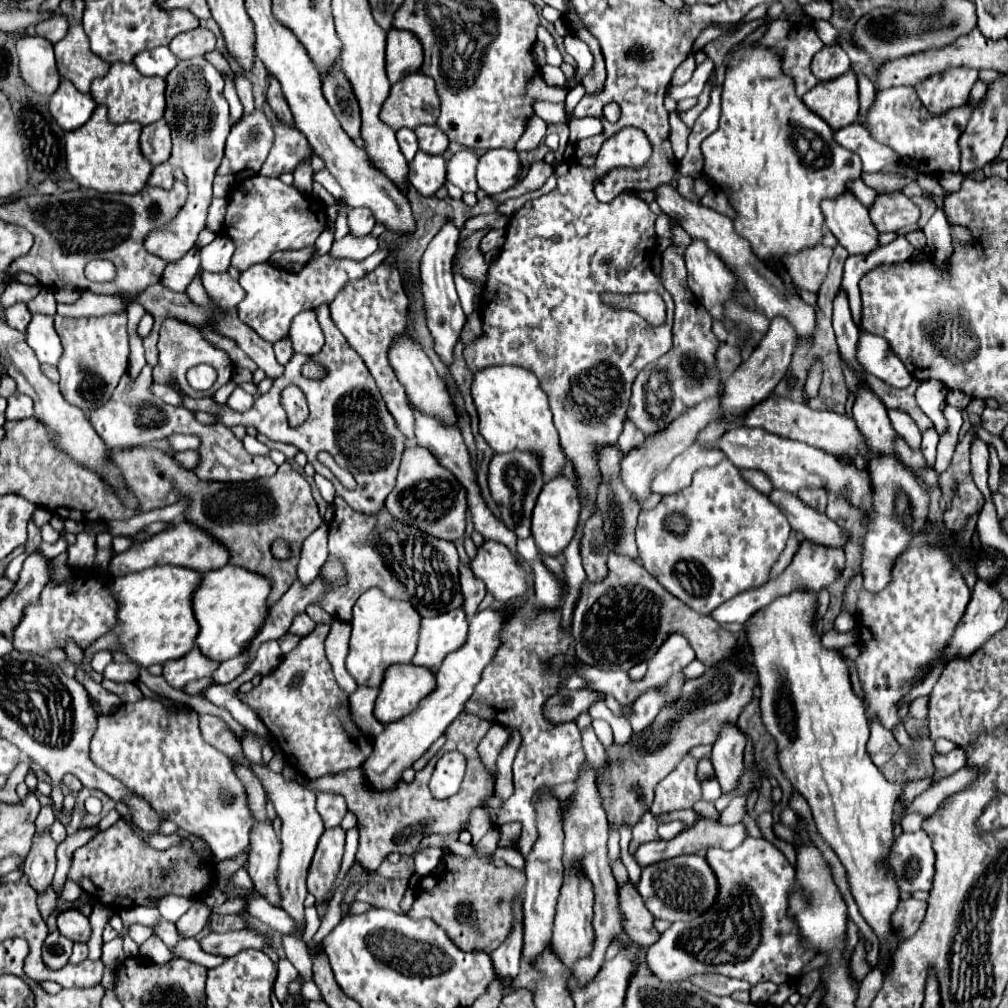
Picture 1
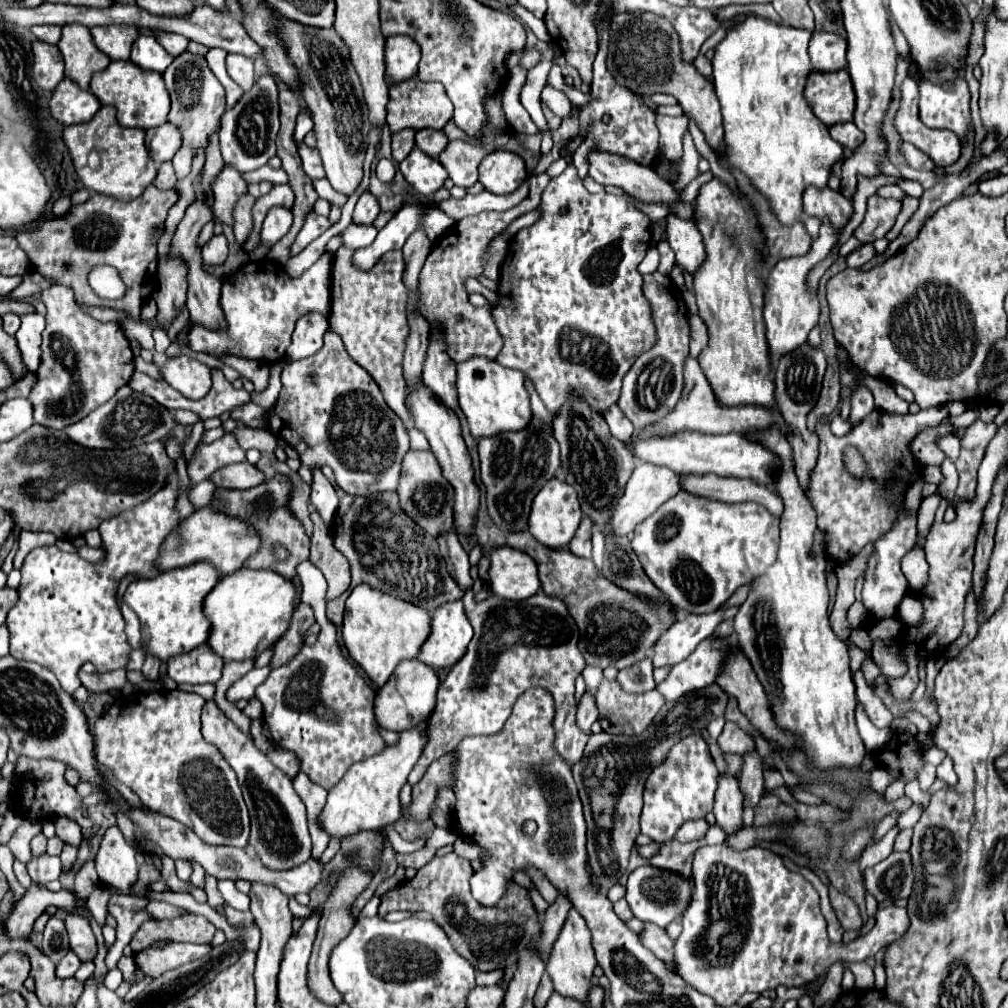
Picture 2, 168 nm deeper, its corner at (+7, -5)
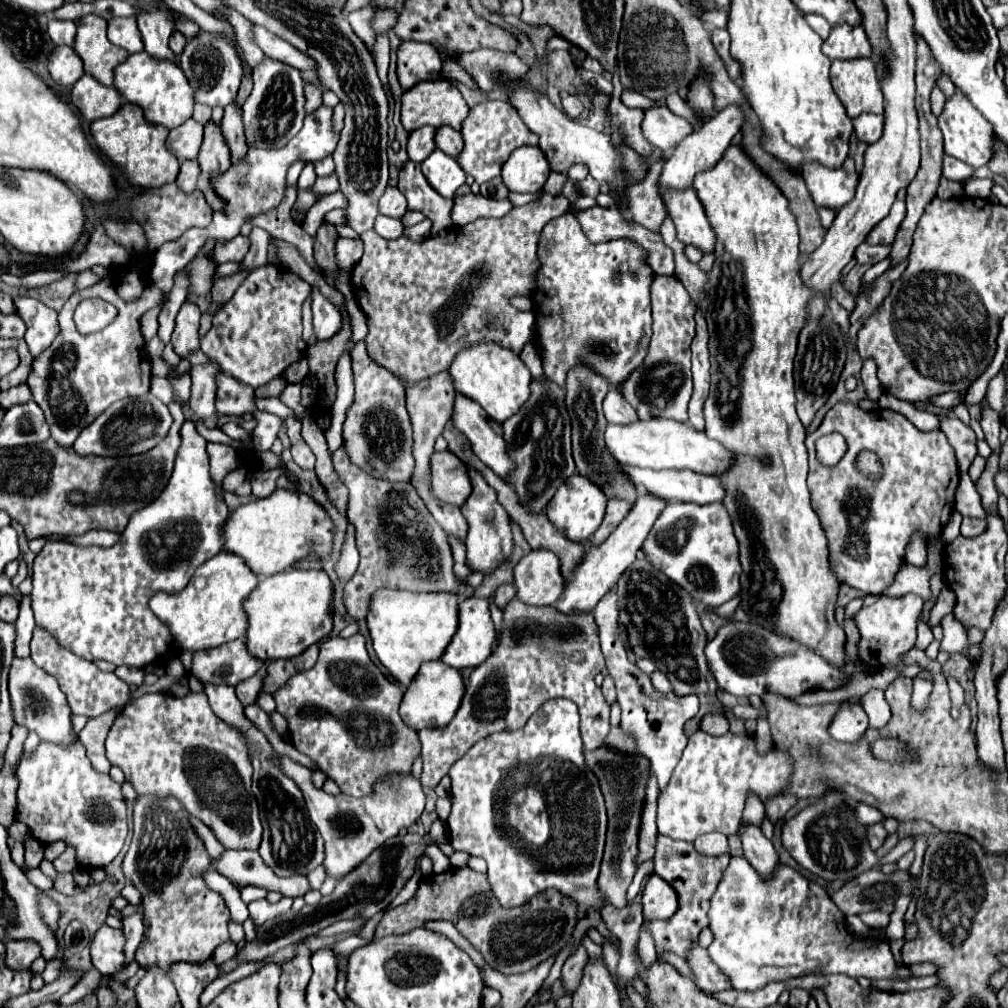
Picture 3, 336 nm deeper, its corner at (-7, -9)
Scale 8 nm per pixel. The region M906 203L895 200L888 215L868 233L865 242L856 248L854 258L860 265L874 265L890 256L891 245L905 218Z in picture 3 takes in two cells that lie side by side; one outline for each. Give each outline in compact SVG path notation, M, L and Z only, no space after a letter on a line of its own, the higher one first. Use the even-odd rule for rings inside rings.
M895 200L888 215L868 233L865 242L869 245L892 245L896 233L905 218L906 203L904 200Z
M864 242L856 248L854 258L860 265L871 266L890 256L890 252L891 245L869 245L868 242Z

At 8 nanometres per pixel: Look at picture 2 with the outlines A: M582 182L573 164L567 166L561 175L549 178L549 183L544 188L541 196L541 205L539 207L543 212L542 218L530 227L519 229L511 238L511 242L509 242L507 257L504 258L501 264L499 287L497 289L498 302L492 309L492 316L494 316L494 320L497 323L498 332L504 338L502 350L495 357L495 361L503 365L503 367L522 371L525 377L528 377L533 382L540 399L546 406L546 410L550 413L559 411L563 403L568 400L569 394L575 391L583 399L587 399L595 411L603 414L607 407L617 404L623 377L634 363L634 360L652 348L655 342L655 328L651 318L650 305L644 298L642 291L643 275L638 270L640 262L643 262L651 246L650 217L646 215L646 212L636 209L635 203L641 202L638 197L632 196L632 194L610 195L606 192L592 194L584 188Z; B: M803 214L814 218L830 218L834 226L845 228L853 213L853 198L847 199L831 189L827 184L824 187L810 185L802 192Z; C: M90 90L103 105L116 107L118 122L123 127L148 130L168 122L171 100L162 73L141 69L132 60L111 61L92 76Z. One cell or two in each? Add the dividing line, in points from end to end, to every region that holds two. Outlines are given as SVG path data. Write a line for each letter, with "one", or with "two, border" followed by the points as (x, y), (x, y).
A: one
B: one
C: one

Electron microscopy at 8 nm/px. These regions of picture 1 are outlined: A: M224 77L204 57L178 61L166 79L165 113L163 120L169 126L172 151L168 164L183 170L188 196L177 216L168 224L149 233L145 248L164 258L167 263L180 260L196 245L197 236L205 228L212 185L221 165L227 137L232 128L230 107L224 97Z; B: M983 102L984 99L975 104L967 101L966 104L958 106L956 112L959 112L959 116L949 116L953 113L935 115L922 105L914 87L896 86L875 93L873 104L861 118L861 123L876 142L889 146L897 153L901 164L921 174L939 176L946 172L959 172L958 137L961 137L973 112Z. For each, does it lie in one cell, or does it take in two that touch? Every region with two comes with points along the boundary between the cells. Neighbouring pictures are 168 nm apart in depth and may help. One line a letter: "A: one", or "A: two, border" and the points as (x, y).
A: one
B: one

